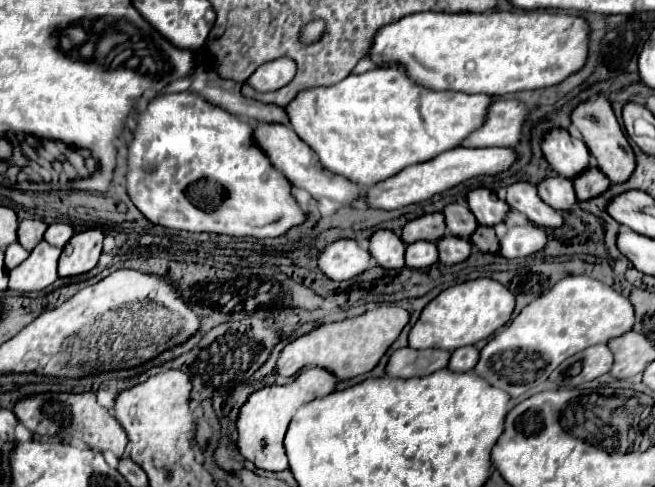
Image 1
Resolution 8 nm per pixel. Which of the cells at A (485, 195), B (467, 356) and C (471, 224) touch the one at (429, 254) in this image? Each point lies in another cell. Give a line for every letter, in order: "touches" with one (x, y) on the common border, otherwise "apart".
A: apart
B: apart
C: apart

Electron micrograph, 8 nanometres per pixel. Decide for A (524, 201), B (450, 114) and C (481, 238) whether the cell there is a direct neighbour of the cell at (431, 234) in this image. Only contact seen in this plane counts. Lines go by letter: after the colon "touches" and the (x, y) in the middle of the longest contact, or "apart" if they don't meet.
A: apart
B: apart
C: apart

